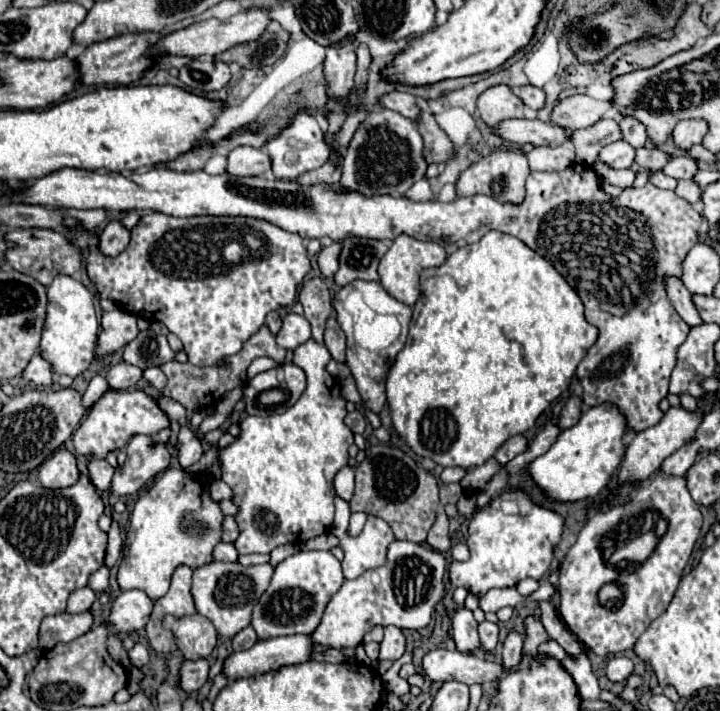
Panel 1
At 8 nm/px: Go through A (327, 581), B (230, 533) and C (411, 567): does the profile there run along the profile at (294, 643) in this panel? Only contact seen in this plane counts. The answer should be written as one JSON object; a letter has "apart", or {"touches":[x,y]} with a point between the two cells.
{"A":{"touches":[285,636]},"B":"apart","C":{"touches":[313,640]}}

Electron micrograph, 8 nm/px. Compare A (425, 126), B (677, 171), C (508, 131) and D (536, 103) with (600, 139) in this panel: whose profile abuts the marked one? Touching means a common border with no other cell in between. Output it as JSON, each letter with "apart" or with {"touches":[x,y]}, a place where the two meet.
{"A":"apart","B":"apart","C":{"touches":[570,135]},"D":"apart"}

